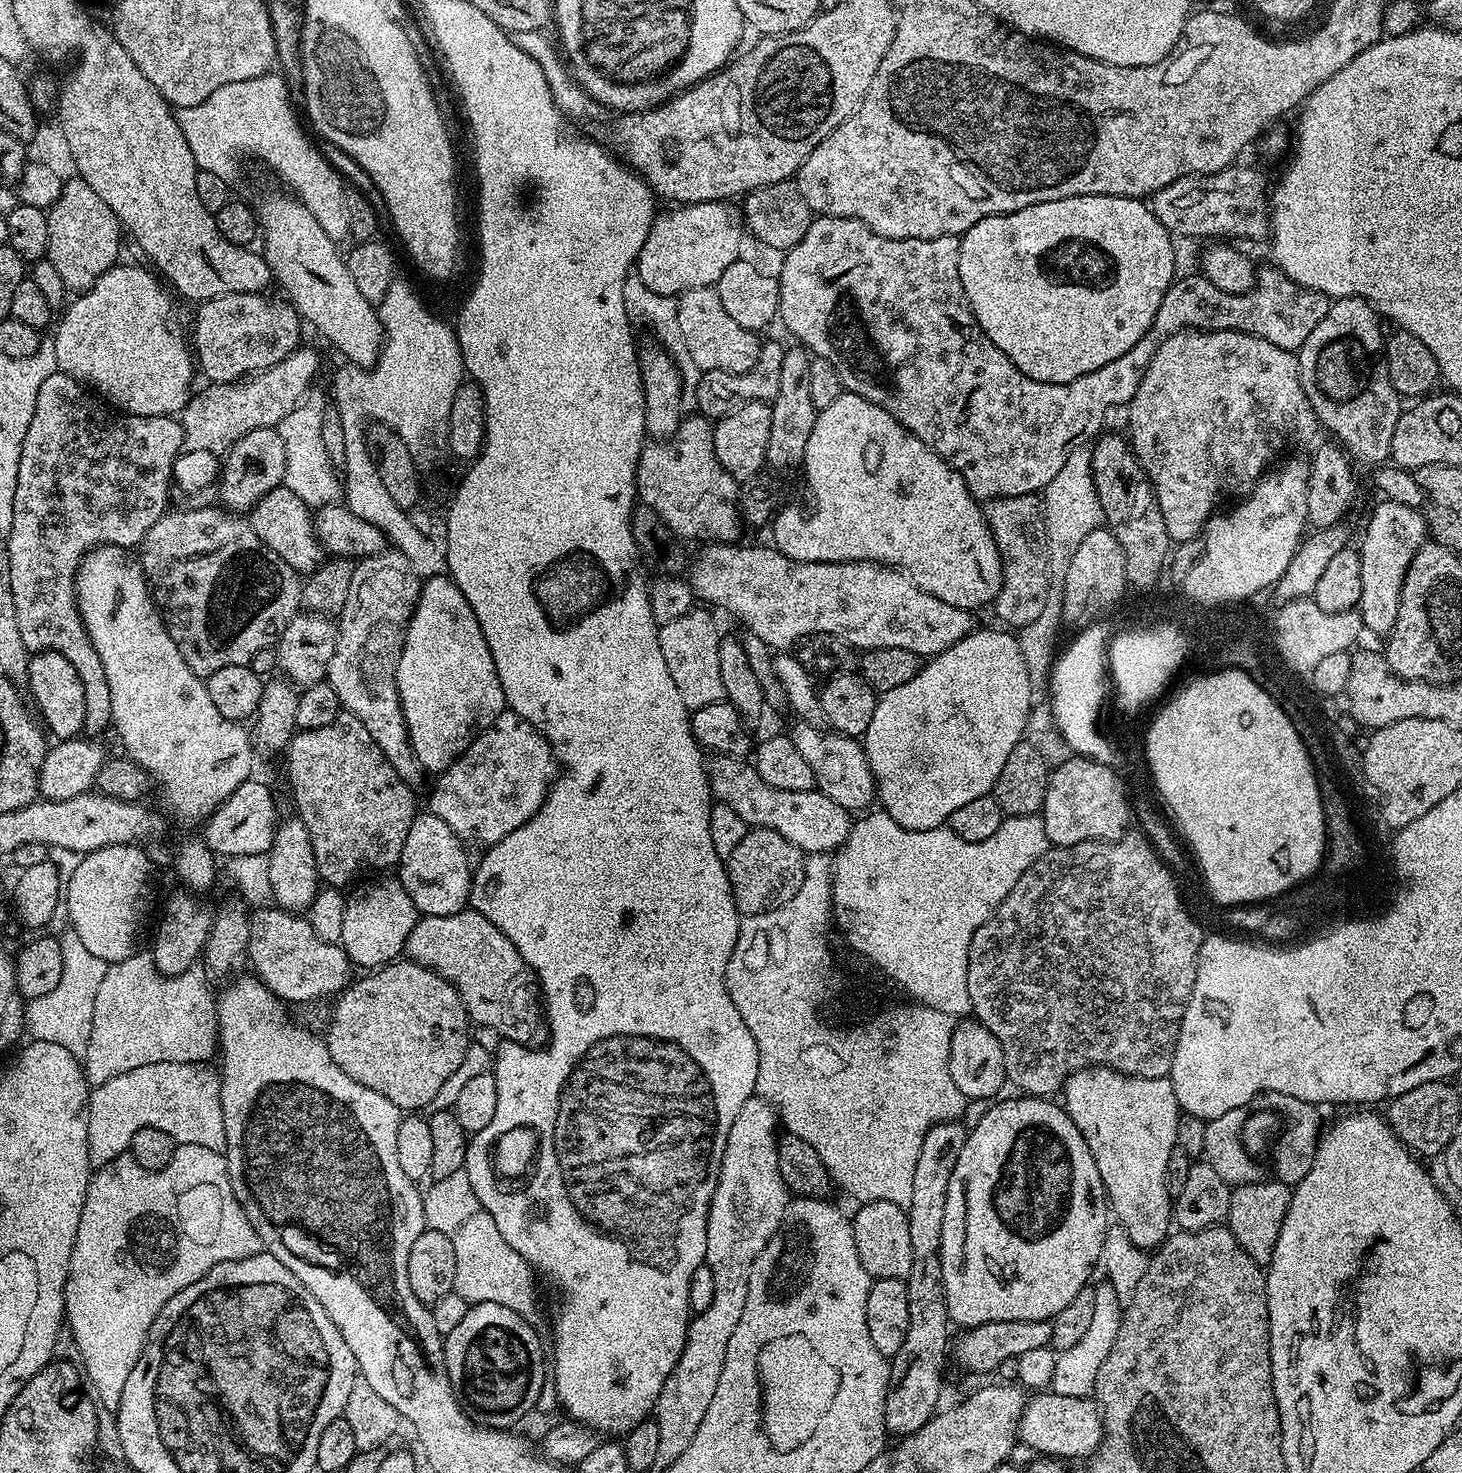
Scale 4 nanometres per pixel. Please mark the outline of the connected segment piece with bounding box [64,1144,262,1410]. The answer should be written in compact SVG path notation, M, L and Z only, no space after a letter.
M181 1144L174 1150L174 1158L170 1158L170 1166L157 1172L138 1166L131 1154L120 1155L108 1164L99 1165L88 1182L68 1280L64 1284L66 1328L72 1331L72 1340L84 1363L83 1375L86 1380L88 1375L99 1407L114 1410L119 1406L126 1378L130 1378L130 1370L134 1370L134 1362L138 1362L142 1354L154 1318L158 1318L162 1306L166 1306L178 1290L194 1286L194 1282L214 1266L250 1258L261 1248L260 1236L250 1218L246 1218L246 1210L242 1210L230 1186L224 1152Z

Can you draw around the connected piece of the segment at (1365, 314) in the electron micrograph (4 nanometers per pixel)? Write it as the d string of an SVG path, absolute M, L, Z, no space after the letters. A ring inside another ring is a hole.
M1357 296L1339 297L1329 305L1322 322L1314 328L1313 333L1297 351L1300 381L1310 398L1317 421L1335 435L1333 437L1357 465L1380 466L1391 457L1394 429L1404 409L1402 398L1390 382L1384 352L1386 338L1380 324L1382 322L1376 309L1367 300Z

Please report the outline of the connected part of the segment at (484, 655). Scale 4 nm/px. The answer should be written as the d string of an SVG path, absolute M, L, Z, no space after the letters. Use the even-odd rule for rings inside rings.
M447 574L431 576L423 581L416 609L412 611L408 629L404 632L404 645L400 648L400 661L396 664L396 689L412 754L425 773L446 771L472 745L473 740L506 711L502 682L498 682L498 670L482 634L482 626L478 626L478 618L462 590L458 590Z

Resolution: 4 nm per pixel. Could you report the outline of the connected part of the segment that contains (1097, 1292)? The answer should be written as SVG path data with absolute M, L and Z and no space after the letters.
M1107 1282L1097 1283L1094 1287L1094 1315L1086 1335L1070 1350L1059 1353L1054 1366L1054 1378L1050 1385L1051 1391L1067 1396L1091 1397L1096 1390L1098 1370L1102 1370L1102 1362L1106 1362L1114 1338L1118 1338L1118 1326L1124 1317L1124 1304L1120 1295Z

